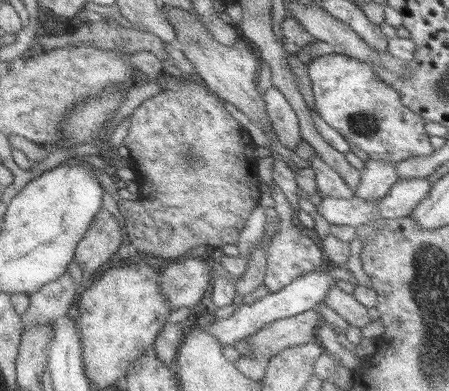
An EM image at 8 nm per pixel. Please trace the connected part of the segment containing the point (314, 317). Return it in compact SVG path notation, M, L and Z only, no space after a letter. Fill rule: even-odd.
M314 308L293 317L272 321L245 338L252 354L249 358L266 363L290 346L311 342L315 340L320 324L320 316Z

